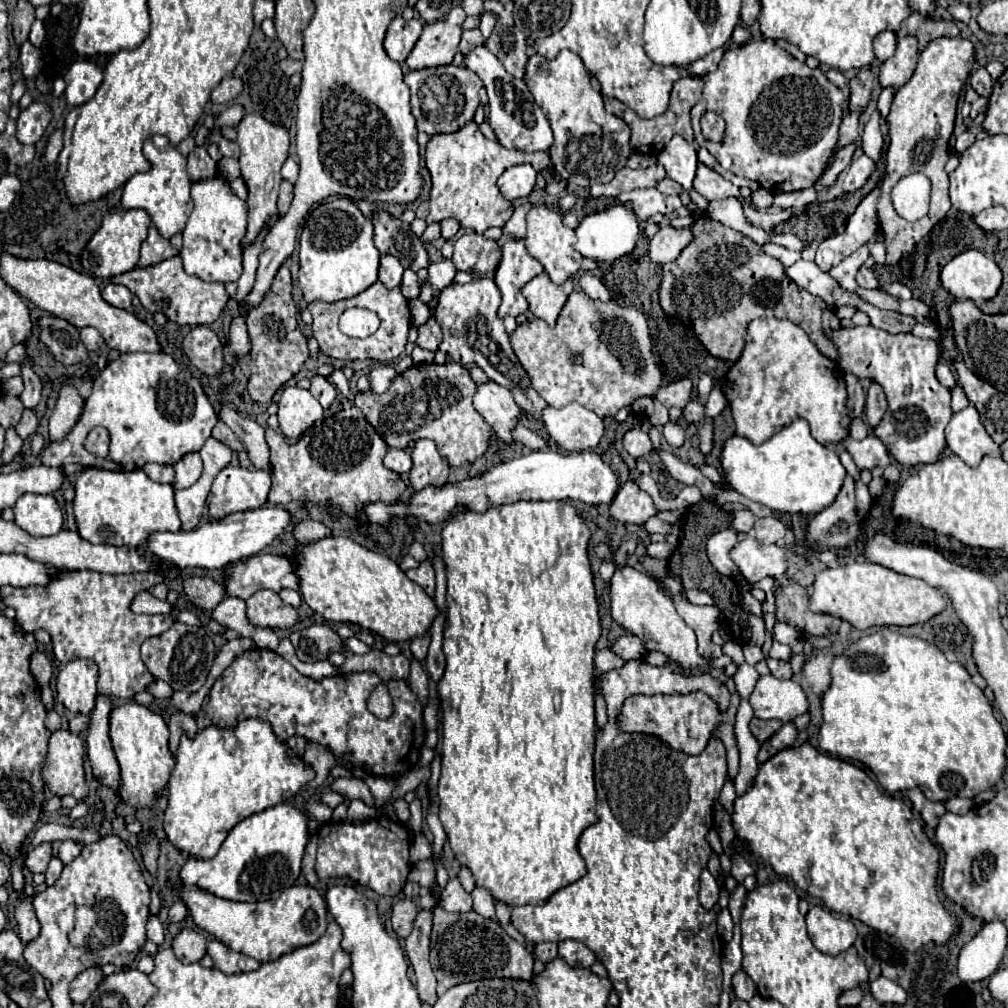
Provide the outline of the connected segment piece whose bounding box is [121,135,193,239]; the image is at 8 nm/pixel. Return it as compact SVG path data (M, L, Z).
M153 135L153 139L147 139L143 153L151 161L151 171L137 173L137 177L131 177L125 183L121 203L125 209L147 211L159 235L165 239L171 239L173 235L185 229L185 223L193 211L193 199L189 195L191 179L185 171L185 157L175 147L169 145L165 135Z

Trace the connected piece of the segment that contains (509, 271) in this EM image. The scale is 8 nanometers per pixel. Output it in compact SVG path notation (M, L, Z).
M509 237L503 245L503 259L495 273L495 283L503 295L503 301L497 309L499 319L505 319L509 315L517 317L529 309L525 297L521 295L521 289L541 271L543 265L527 253L523 241Z

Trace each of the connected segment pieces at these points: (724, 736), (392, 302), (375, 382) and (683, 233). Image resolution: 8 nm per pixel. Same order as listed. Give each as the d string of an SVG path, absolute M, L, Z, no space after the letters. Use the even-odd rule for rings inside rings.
M691 691L687 695L631 695L623 701L621 713L617 717L617 725L625 733L645 733L661 739L665 745L669 745L673 751L683 751L687 755L699 755L707 747L709 739L715 737L723 741L727 751L727 765L729 765L729 777L735 777L735 771L739 771L739 751L735 751L735 713L739 707L741 695L733 693L731 703L725 711L719 709L719 705L703 691Z
M377 281L369 289L365 289L363 293L359 293L351 299L343 299L343 301L335 301L335 303L315 301L315 303L309 305L309 311L313 315L311 331L313 331L315 339L319 341L321 353L325 353L331 359L339 359L339 361L375 359L375 361L385 363L385 361L393 361L393 359L401 357L403 351L405 351L407 333L409 333L409 325L411 325L411 311L409 311L409 299L405 299L403 293L401 293L401 285L397 285L395 289L387 289L381 281ZM349 307L365 307L365 309L375 311L381 319L379 329L365 339L353 339L353 337L343 335L337 327L337 321L339 321L341 313Z
M383 365L383 367L375 369L375 371L371 371L371 389L375 393L383 393L383 391L387 391L391 387L395 377L397 377L395 369L391 365Z
M665 225L657 231L657 235L651 239L649 245L649 257L651 261L665 265L671 263L679 257L679 253L691 243L693 239L693 231L691 227L683 227L683 229L675 229L671 225Z

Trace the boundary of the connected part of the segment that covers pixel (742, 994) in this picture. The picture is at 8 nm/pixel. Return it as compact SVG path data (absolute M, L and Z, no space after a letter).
M737 971L733 975L733 993L743 999L743 1001L749 1001L757 991L755 991L755 983L751 983L751 979L747 979L747 973L743 971Z

